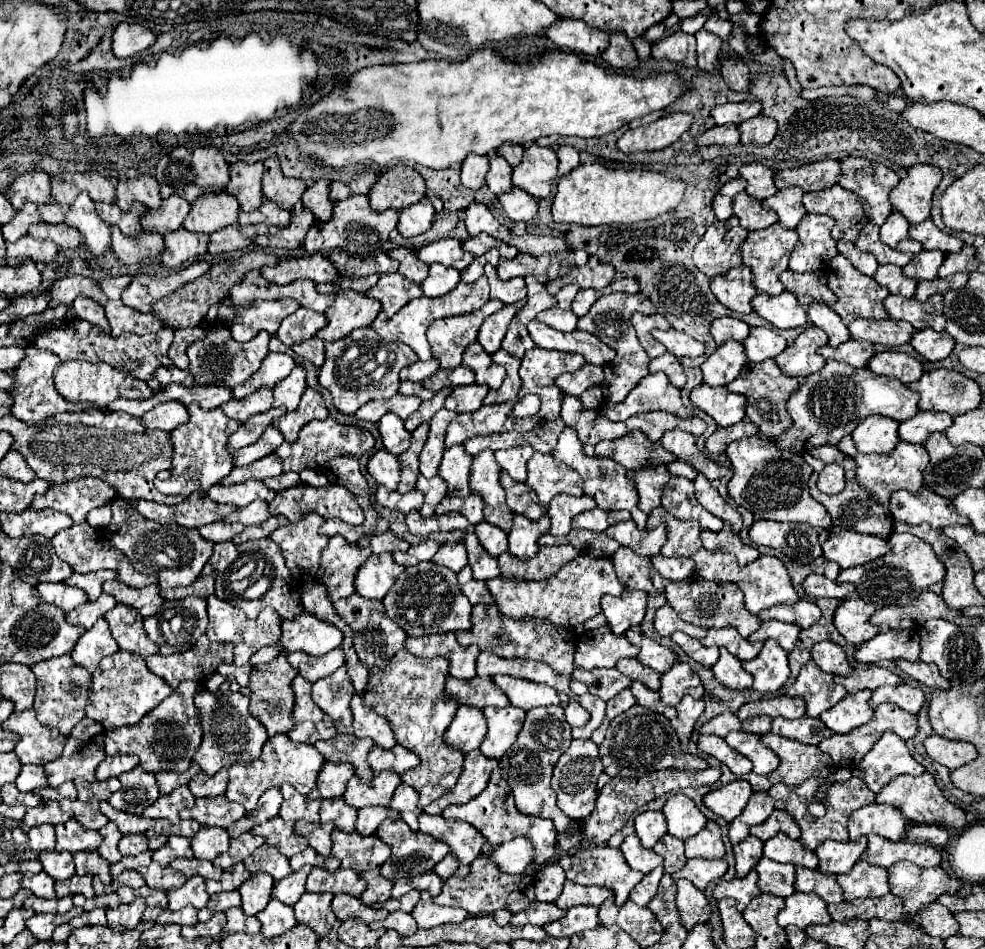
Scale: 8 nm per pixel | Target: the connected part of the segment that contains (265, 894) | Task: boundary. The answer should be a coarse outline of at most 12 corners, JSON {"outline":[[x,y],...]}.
{"outline":[[253,873],[241,887],[243,913],[257,915],[271,899],[275,879]]}

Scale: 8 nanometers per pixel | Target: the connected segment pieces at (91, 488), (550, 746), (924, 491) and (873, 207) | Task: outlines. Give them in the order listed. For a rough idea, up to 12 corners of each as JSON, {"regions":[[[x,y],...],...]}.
{"regions":[[[79,477],[51,485],[33,509],[69,513],[83,523],[117,491],[103,479]],[[561,705],[527,711],[499,759],[515,807],[567,829],[549,783],[571,743]],[[929,487],[891,493],[891,515],[907,525],[967,525],[951,499]],[[865,157],[841,159],[837,185],[861,199],[883,225],[897,173]]]}

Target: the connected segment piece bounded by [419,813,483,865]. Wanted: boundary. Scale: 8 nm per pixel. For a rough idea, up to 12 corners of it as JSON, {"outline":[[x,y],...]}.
{"outline":[[423,813],[419,831],[445,841],[471,865],[483,849],[481,831],[465,821]]}

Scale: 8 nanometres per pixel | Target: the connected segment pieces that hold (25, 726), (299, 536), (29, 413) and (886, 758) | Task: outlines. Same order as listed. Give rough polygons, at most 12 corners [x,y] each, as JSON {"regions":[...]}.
{"regions":[[[33,709],[13,711],[3,729],[21,735],[21,763],[45,765],[67,739]],[[305,513],[271,533],[295,579],[317,573],[329,537]],[[27,347],[11,413],[27,425],[61,411],[103,409],[55,391],[59,357]],[[887,731],[851,773],[879,793],[921,775],[905,741]]]}

